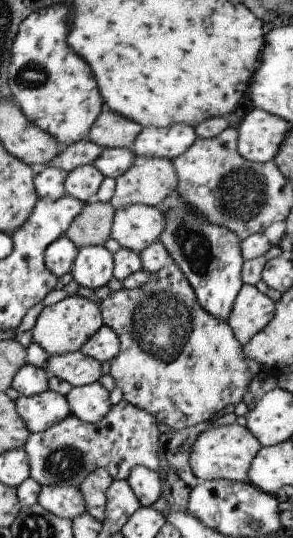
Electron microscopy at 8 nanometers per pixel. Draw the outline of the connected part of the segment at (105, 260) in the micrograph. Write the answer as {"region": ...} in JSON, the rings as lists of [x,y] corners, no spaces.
{"region":[[[88,246],[78,249],[69,274],[80,287],[95,290],[110,281],[112,270],[112,255],[104,246]]]}

